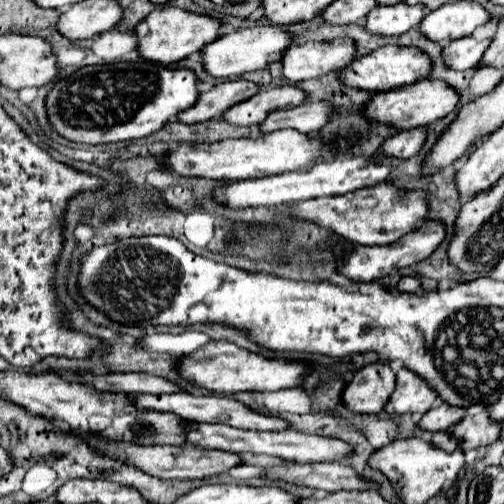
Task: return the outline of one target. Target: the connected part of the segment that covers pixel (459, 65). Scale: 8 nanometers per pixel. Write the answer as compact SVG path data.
M472 37L456 39L442 49L442 59L444 59L446 67L450 67L454 71L472 69L482 59L484 51L488 49L488 43L490 43L490 39L484 39L484 41L476 41Z

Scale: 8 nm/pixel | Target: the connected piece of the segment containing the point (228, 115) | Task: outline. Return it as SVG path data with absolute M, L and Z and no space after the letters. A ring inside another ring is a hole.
M294 85L268 87L254 97L232 105L222 113L222 119L232 125L256 125L266 119L268 113L278 109L288 109L304 103L304 91Z

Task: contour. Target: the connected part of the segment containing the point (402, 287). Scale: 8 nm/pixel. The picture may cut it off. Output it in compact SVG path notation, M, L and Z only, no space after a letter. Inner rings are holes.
M404 276L398 283L398 291L400 292L407 292L407 293L414 293L419 287L421 283L416 277L414 276Z

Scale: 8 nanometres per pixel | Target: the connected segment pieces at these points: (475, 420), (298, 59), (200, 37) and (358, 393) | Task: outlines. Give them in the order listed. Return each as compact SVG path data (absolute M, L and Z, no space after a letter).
M468 407L462 421L452 427L452 435L456 435L460 449L468 451L472 447L482 447L498 439L500 425L492 423L488 417L488 409L484 407Z
M334 39L328 43L306 41L302 45L292 43L280 59L280 75L290 83L298 83L344 69L352 63L354 57L356 47L348 39Z
M156 7L146 19L142 19L136 27L134 27L134 35L138 37L138 53L142 59L146 61L154 61L154 63L176 63L184 57L188 57L190 53L198 53L204 45L212 43L214 39L218 39L218 27L220 21L212 19L208 15L196 15L196 13L188 13L184 9L178 7Z
M386 363L364 365L342 393L344 405L354 413L380 413L392 395L396 375Z

